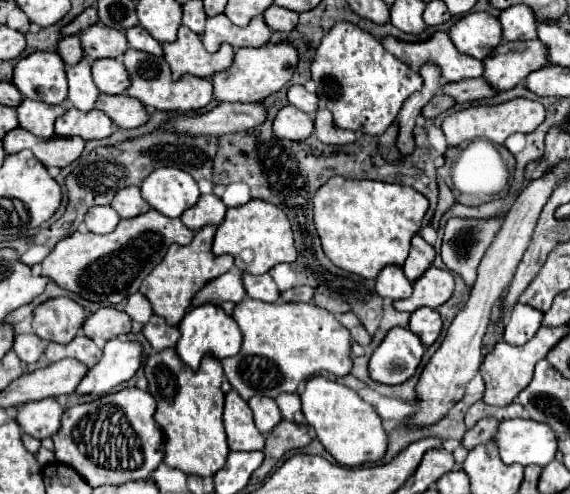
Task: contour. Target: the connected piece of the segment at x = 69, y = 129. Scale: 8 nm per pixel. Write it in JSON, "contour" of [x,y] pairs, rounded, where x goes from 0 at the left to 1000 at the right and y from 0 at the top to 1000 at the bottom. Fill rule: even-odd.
{"contour":[[[123,219],[123,227],[116,227],[116,235],[102,239],[98,247],[98,275],[109,279],[140,275],[147,283],[179,283],[189,279],[200,263],[200,247],[175,223],[140,227],[133,219]]]}

